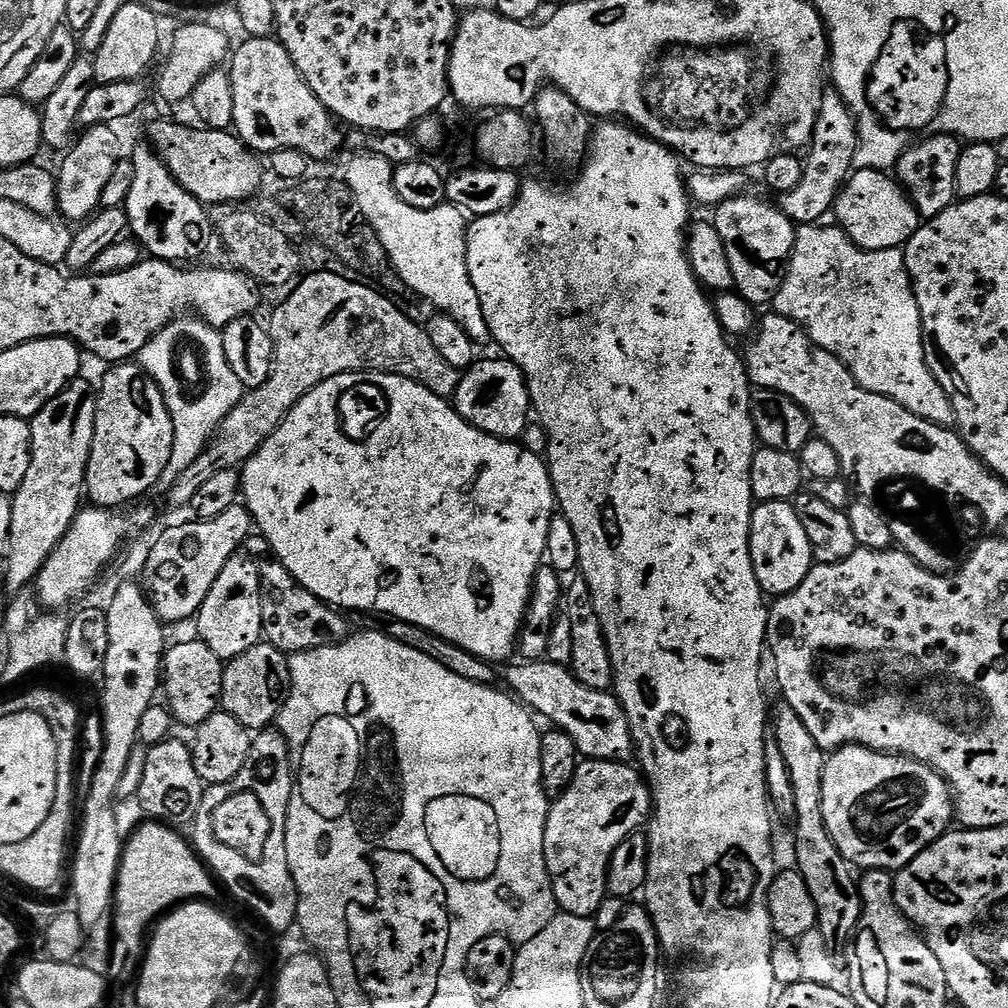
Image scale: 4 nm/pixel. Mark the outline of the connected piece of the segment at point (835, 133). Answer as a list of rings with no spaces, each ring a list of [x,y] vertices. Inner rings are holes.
[[[835,90],[825,91],[820,107],[820,117],[812,135],[810,151],[804,160],[804,177],[794,190],[779,197],[778,207],[787,214],[793,224],[816,224],[826,210],[836,207],[840,189],[854,171],[856,151],[860,148],[860,134],[856,126],[856,117],[848,103]]]

